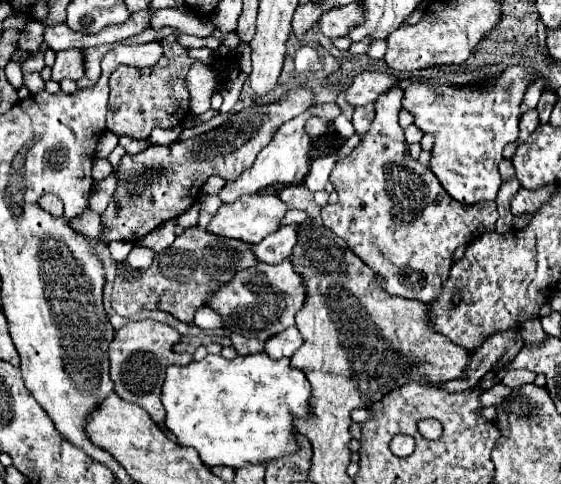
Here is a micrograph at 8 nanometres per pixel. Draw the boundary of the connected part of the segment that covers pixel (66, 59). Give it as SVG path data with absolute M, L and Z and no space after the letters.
M73 48L73 50L57 52L57 60L53 64L53 76L51 76L51 80L55 80L55 82L61 82L63 78L79 80L83 76L85 76L83 50Z

